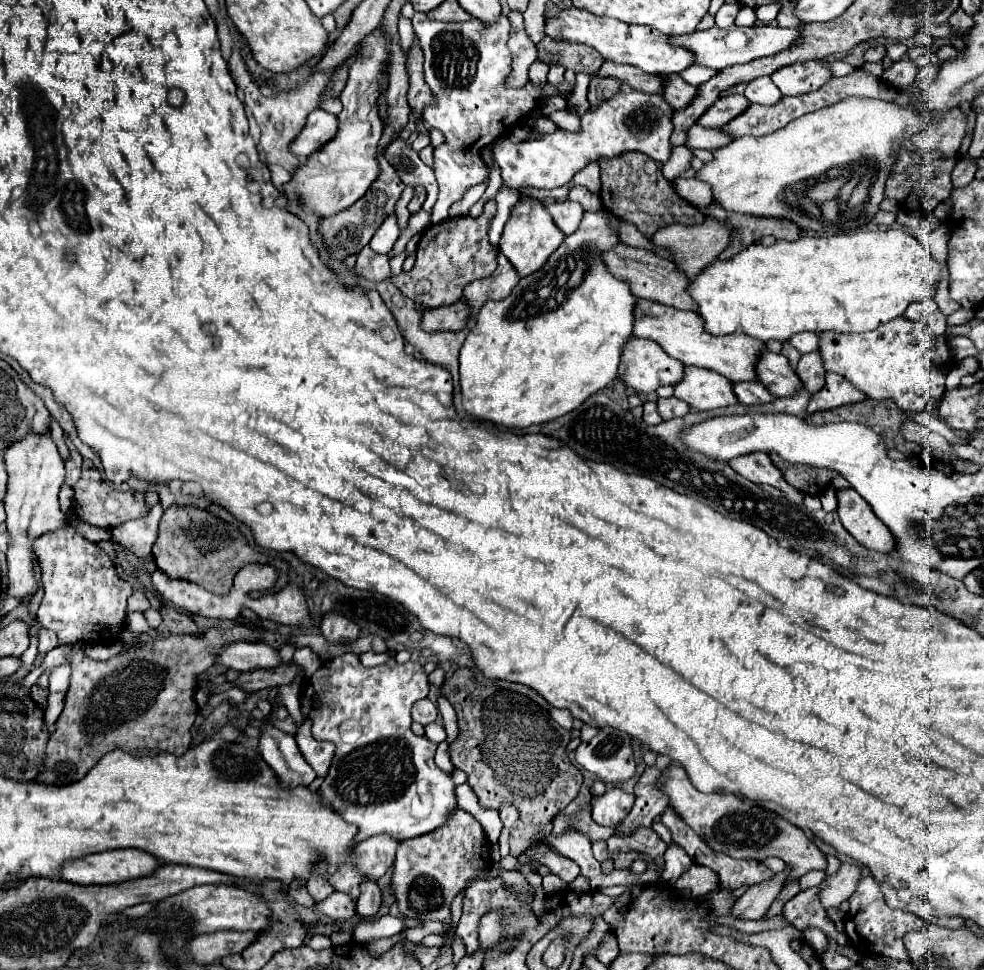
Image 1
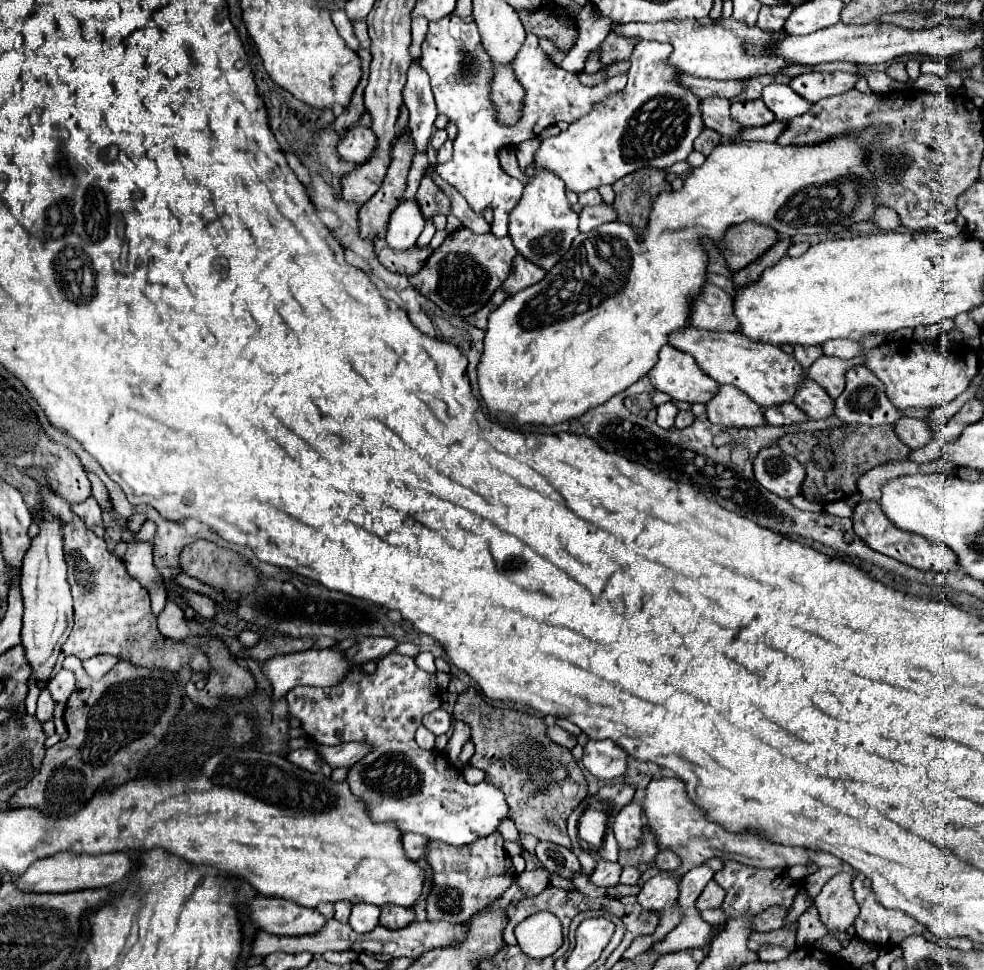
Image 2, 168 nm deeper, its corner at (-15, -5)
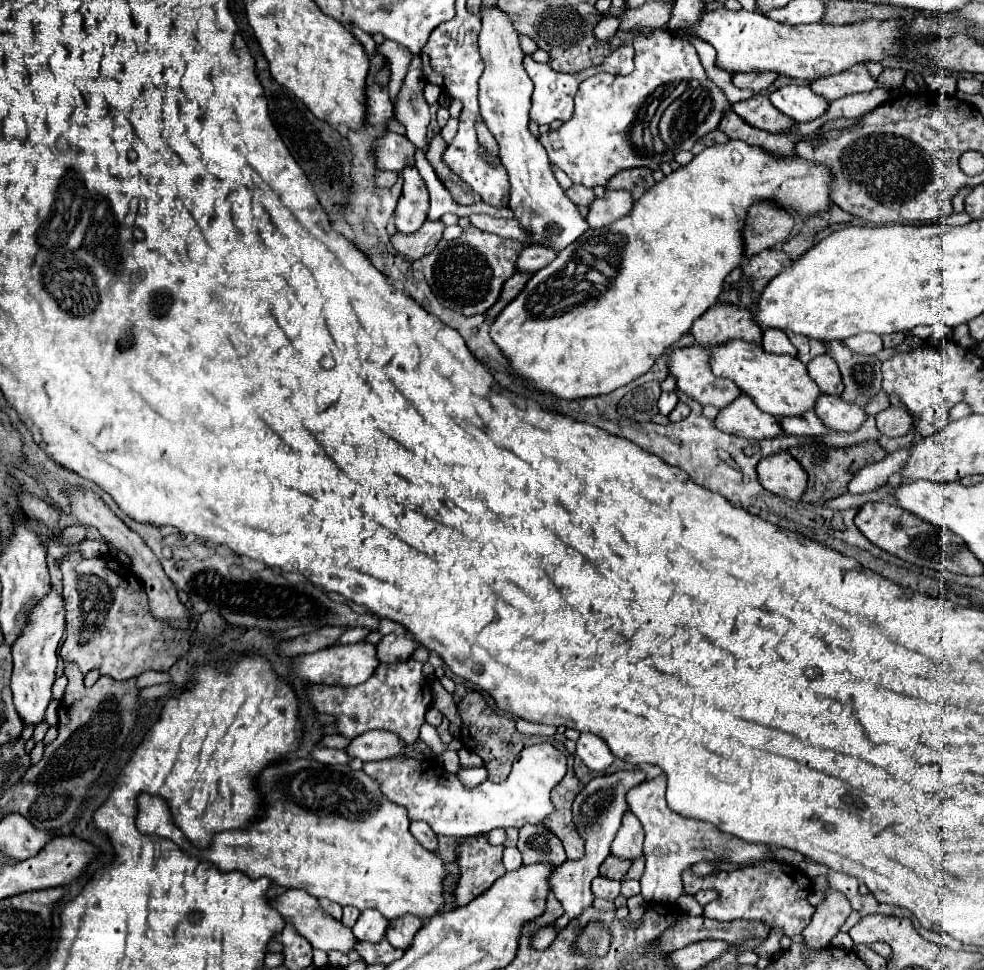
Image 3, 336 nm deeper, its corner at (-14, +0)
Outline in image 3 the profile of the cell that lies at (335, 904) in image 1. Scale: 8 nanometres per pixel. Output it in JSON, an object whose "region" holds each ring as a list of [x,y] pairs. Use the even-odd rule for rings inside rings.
{"region":[[[363,910],[353,926],[355,938],[367,942],[379,942],[381,938],[385,938],[385,930],[387,930],[387,918],[383,918],[383,914],[379,914],[377,910]]]}

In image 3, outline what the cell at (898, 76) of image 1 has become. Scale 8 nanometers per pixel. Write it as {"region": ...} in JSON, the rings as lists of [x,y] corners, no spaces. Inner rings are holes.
{"region":[[[927,74],[927,76],[925,76],[925,82],[931,84],[931,88],[935,88],[935,90],[941,90],[941,92],[945,92],[945,94],[955,94],[955,82],[957,82],[955,76]]]}

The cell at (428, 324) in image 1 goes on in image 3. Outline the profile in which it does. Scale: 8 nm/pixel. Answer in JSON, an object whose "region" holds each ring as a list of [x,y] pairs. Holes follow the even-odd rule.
{"region":[[[513,274],[505,284],[503,284],[503,290],[501,290],[501,294],[499,294],[499,300],[495,302],[495,306],[491,306],[489,310],[487,310],[487,316],[489,318],[495,318],[495,314],[499,314],[521,290],[523,290],[523,286],[527,284],[527,280],[529,280],[531,276],[527,276],[527,274]]]}

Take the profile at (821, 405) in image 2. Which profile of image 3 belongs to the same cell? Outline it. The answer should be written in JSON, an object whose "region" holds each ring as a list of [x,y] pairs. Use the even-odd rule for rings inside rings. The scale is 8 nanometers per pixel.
{"region":[[[819,394],[819,398],[815,400],[815,414],[821,418],[825,426],[841,432],[857,430],[867,416],[863,408],[847,404],[839,396],[829,396],[829,394]]]}

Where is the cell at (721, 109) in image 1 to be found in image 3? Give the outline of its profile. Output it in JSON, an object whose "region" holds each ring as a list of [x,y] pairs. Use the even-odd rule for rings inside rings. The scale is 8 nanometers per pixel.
{"region":[[[753,96],[743,102],[733,104],[733,112],[739,114],[747,124],[767,130],[767,132],[789,132],[789,128],[795,124],[785,114],[779,114],[775,106],[771,106],[767,96]]]}

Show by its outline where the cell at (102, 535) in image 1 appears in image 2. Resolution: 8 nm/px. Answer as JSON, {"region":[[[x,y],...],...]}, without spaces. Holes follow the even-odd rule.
{"region":[[[90,497],[90,499],[84,501],[84,503],[72,505],[72,513],[74,513],[76,517],[80,517],[80,519],[86,523],[86,527],[88,527],[92,533],[96,533],[96,537],[102,537],[102,535],[104,535],[102,511],[100,511],[100,507],[98,507],[98,503],[96,503],[94,497]]]}

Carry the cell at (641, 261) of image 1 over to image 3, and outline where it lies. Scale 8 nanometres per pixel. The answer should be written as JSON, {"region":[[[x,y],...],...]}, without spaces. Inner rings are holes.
{"region":[[[715,302],[701,318],[695,320],[691,334],[699,344],[721,344],[733,338],[761,342],[763,330],[753,322],[753,314],[747,308]]]}

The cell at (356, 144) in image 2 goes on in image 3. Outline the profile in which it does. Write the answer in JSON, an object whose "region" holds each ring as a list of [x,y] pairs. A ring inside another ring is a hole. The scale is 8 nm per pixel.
{"region":[[[385,132],[381,138],[375,140],[375,166],[377,170],[393,170],[399,172],[405,164],[413,164],[415,146],[401,134]]]}

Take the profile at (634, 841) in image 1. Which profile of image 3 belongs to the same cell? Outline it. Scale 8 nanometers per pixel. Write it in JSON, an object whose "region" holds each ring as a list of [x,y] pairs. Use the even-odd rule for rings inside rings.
{"region":[[[644,855],[633,862],[631,868],[629,868],[624,879],[632,879],[639,881],[642,877],[645,869],[645,857]]]}

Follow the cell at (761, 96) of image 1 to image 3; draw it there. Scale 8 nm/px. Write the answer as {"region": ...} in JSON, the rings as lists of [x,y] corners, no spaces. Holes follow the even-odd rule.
{"region":[[[807,84],[783,86],[771,92],[769,100],[779,112],[793,118],[795,122],[815,120],[829,108],[829,102],[819,94],[815,94]]]}

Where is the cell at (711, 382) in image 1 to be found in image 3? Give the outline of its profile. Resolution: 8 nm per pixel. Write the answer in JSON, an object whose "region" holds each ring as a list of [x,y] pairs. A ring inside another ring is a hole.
{"region":[[[741,394],[731,404],[721,408],[713,422],[719,430],[749,440],[775,438],[783,432],[777,418],[761,412],[747,394]]]}

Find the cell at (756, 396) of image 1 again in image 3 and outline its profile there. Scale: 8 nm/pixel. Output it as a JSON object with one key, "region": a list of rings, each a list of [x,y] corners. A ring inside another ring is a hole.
{"region":[[[807,410],[807,414],[801,414],[799,418],[779,418],[779,424],[783,426],[785,434],[795,436],[817,436],[827,432],[827,428],[823,426],[823,422],[819,422],[813,410]]]}

